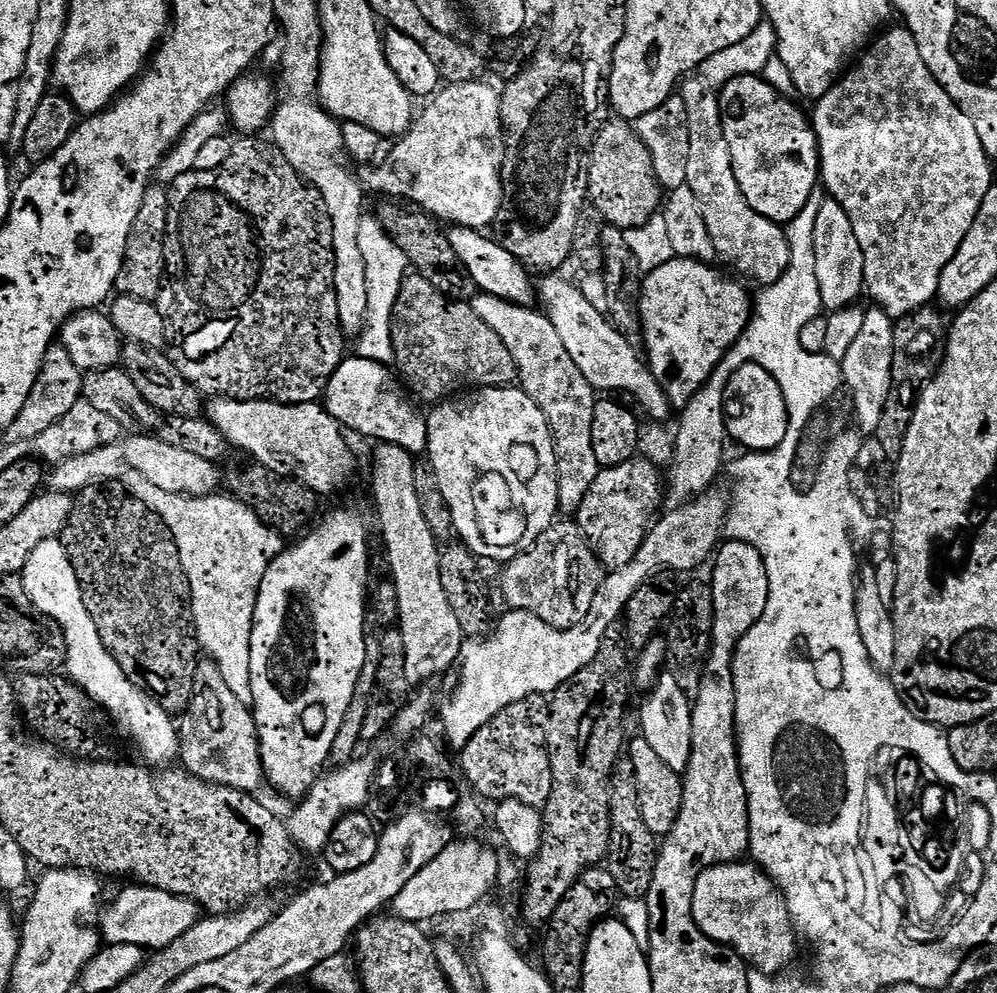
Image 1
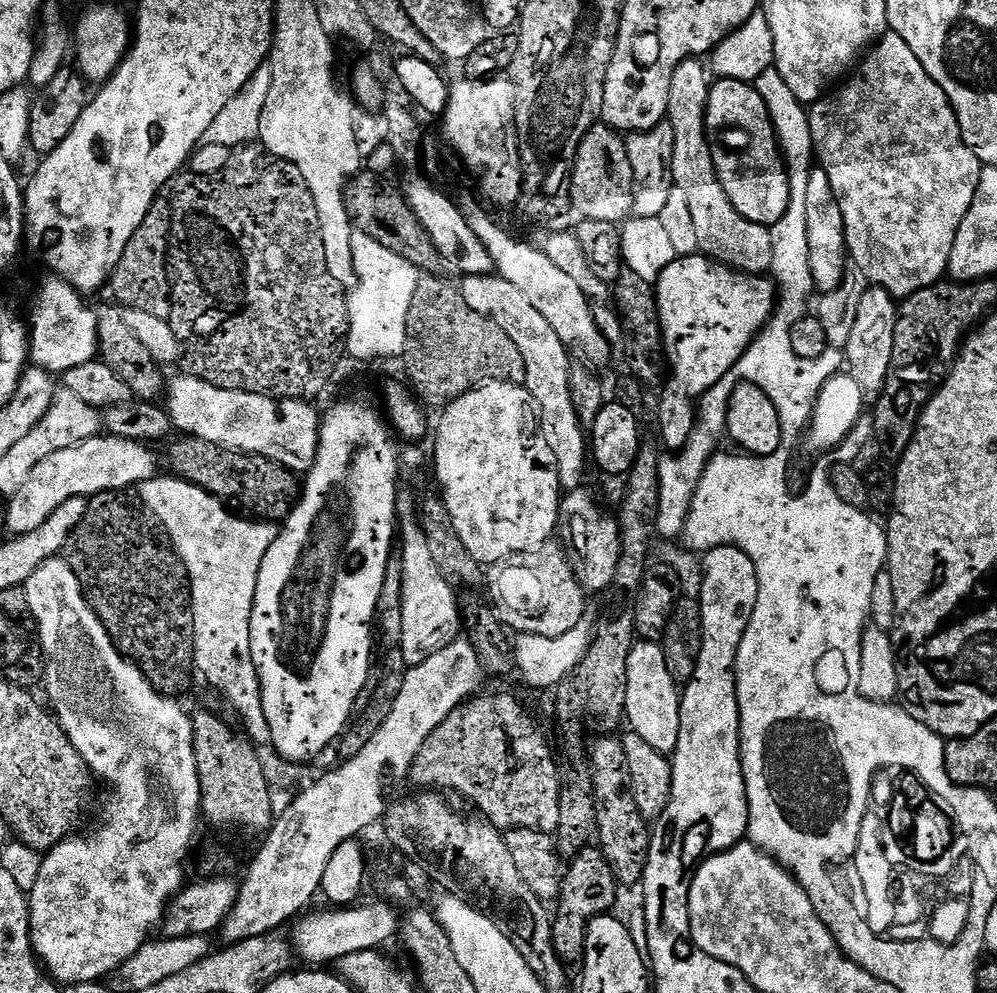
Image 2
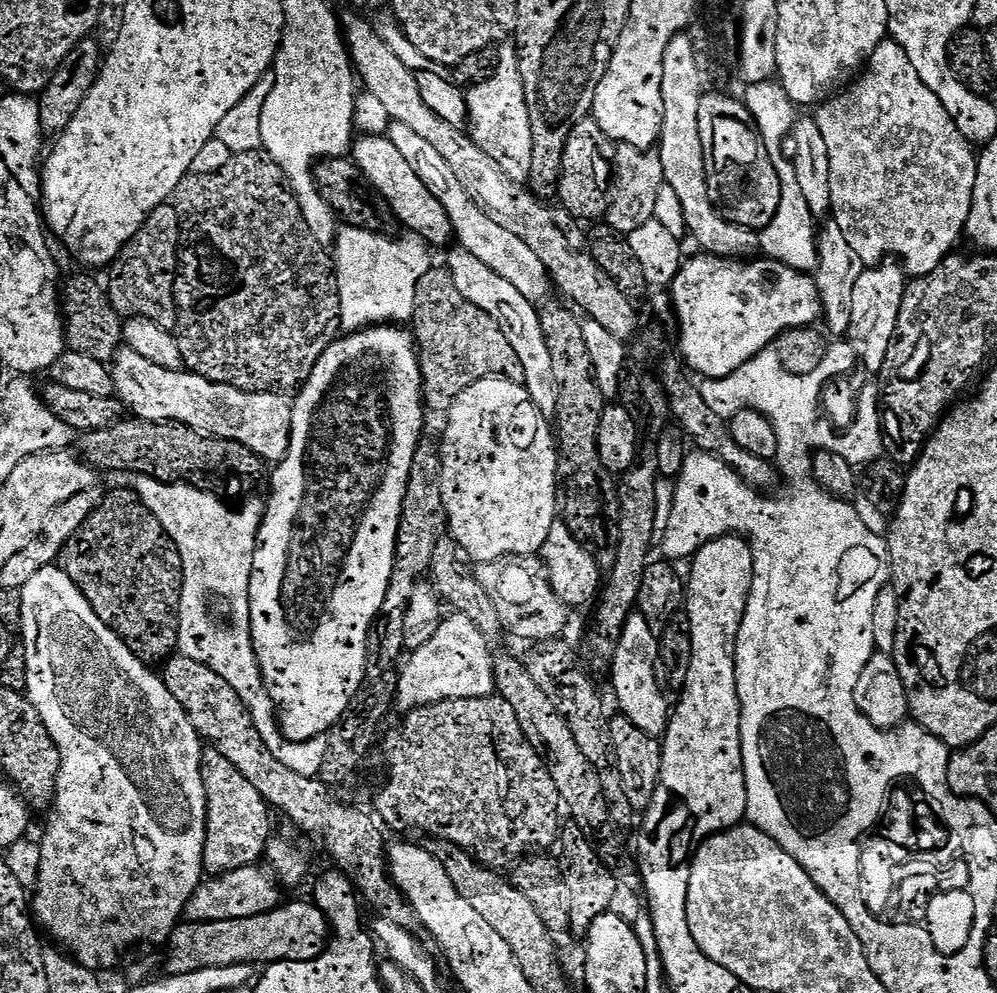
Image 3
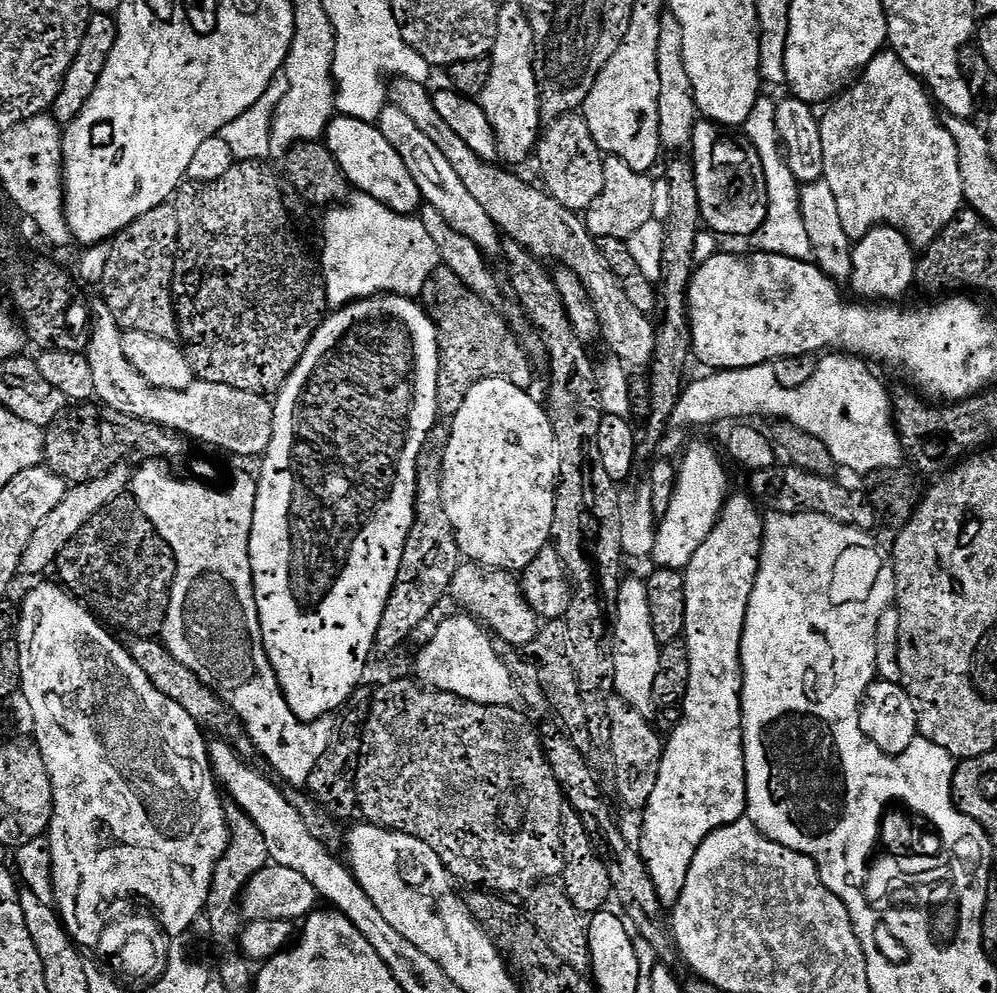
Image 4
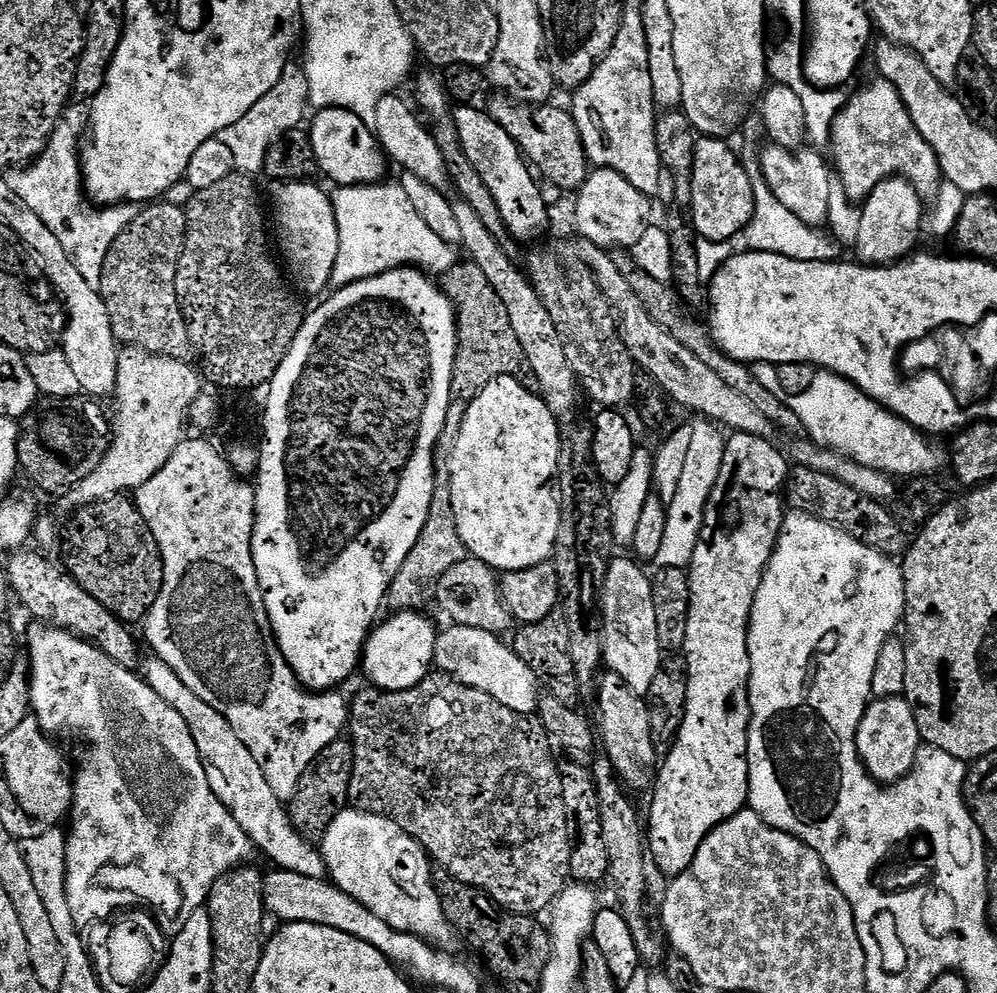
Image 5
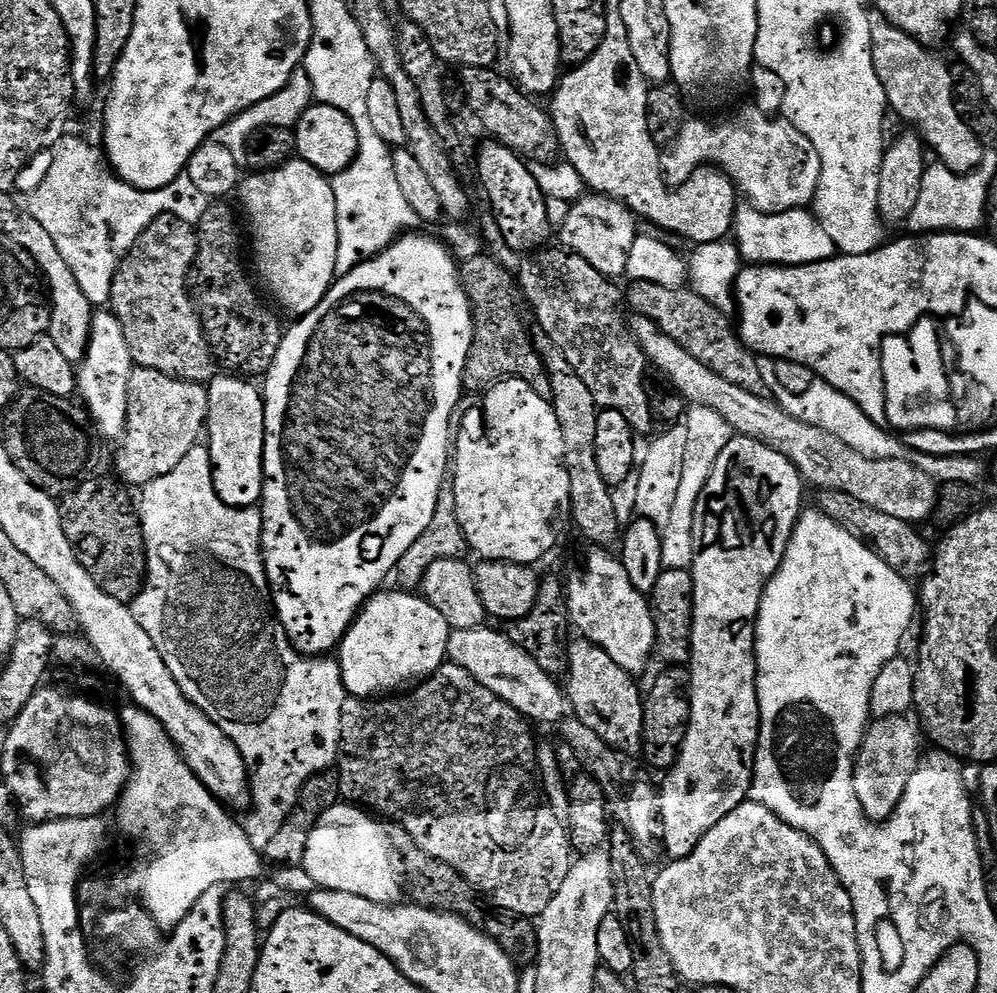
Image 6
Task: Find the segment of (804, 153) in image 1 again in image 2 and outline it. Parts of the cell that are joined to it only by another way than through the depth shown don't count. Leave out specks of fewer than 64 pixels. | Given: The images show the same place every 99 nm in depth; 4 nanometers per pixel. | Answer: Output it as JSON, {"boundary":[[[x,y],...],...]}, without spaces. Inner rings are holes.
{"boundary":[[[717,79],[708,90],[704,127],[708,130],[708,145],[712,151],[718,182],[722,182],[722,190],[726,190],[726,198],[730,198],[734,210],[755,224],[777,224],[782,214],[786,214],[786,206],[790,206],[790,182],[780,146],[776,143],[772,119],[766,110],[766,102],[762,102],[762,94],[758,94],[755,86],[747,80]]]}

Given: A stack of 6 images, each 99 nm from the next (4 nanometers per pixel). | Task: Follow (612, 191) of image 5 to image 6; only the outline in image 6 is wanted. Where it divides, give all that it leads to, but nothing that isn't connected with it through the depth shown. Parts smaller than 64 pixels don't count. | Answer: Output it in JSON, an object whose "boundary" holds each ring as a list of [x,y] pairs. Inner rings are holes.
{"boundary":[[[585,194],[569,207],[566,222],[559,225],[558,232],[561,249],[586,258],[586,262],[590,262],[598,274],[617,278],[627,273],[630,246],[634,246],[638,235],[638,220],[626,205],[608,196]]]}

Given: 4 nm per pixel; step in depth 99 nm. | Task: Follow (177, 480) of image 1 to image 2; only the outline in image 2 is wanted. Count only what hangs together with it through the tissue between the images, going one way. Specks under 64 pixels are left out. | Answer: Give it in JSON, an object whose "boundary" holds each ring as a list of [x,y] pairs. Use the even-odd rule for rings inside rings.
{"boundary":[[[93,434],[89,440],[80,441],[74,446],[58,450],[49,457],[43,458],[29,472],[29,477],[16,489],[16,492],[7,501],[7,531],[21,536],[30,530],[36,530],[50,516],[62,502],[66,502],[72,496],[91,498],[100,495],[101,492],[123,493],[124,488],[139,486],[144,480],[151,480],[157,475],[156,456],[148,452],[149,445],[138,440],[127,440],[124,437],[116,437],[109,434]]]}

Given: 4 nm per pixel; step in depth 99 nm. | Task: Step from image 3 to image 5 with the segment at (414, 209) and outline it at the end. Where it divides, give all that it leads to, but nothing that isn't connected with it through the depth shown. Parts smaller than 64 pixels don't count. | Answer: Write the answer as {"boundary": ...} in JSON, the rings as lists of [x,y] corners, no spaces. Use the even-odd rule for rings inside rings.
{"boundary":[[[321,108],[315,113],[308,137],[312,143],[312,159],[333,180],[336,186],[363,186],[385,179],[384,149],[376,141],[376,134],[369,124],[362,122],[358,114],[341,108]]]}

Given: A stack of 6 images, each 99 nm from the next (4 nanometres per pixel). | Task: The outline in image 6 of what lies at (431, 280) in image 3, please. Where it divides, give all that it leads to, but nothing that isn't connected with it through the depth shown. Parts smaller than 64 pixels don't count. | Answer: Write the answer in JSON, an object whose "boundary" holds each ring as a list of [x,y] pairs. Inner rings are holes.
{"boundary":[[[487,254],[463,261],[459,269],[460,281],[464,284],[472,307],[472,345],[466,358],[464,388],[469,393],[480,394],[499,380],[515,378],[525,380],[534,390],[534,394],[538,394],[538,398],[551,401],[548,371],[535,350],[530,332],[528,336],[527,326],[520,324],[520,316],[516,313],[518,284],[513,273],[511,276],[494,257]]]}

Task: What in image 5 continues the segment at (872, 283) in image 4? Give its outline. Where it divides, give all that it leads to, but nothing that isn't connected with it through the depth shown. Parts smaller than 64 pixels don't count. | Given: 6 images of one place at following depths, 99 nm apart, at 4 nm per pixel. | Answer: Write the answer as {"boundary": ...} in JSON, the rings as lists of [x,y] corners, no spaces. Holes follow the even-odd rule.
{"boundary":[[[901,176],[883,180],[860,208],[855,259],[869,266],[883,266],[903,260],[917,251],[916,243],[920,240],[920,232],[922,236],[925,224],[926,204],[911,182]]]}

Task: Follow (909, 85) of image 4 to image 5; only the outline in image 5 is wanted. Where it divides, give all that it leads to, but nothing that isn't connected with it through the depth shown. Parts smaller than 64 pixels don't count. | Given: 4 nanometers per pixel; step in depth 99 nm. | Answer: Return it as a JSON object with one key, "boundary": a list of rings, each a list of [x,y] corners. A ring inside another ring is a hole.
{"boundary":[[[876,78],[873,84],[868,84],[856,97],[849,99],[844,109],[836,115],[832,123],[832,139],[830,141],[831,159],[838,182],[843,185],[846,194],[853,202],[863,202],[883,180],[892,176],[901,176],[908,180],[920,192],[921,197],[928,198],[939,189],[942,183],[940,163],[934,150],[918,134],[914,122],[910,122],[910,114],[898,94],[898,90],[890,82]]]}

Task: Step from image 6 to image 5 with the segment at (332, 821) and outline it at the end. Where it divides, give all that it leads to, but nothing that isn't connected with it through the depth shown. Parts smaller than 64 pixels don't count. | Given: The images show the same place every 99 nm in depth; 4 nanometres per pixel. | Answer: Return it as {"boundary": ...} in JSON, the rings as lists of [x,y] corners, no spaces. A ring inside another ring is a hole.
{"boundary":[[[342,811],[338,818],[334,818],[334,822],[330,822],[322,837],[322,851],[331,883],[350,894],[350,898],[362,902],[366,910],[378,914],[378,918],[382,918],[386,926],[399,932],[409,932],[419,940],[426,940],[437,946],[448,946],[454,940],[452,927],[448,924],[446,914],[442,914],[442,904],[434,883],[433,861],[422,845],[413,836],[408,836],[402,826],[398,826],[398,822],[373,812]]]}

